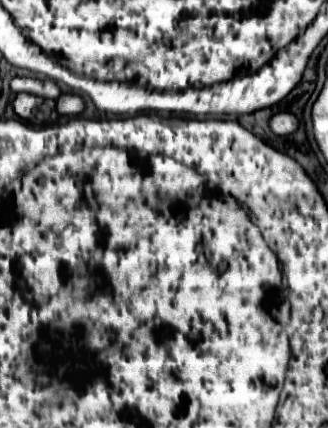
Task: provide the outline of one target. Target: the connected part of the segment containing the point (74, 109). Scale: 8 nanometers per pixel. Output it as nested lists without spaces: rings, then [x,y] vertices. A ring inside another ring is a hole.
[[[64,93],[58,97],[56,101],[56,109],[60,115],[66,115],[66,117],[74,117],[74,115],[80,115],[82,109],[84,109],[84,101],[80,95],[76,93]]]

